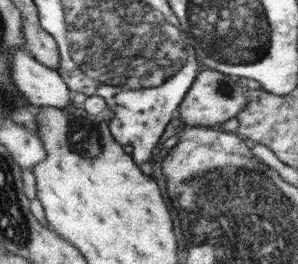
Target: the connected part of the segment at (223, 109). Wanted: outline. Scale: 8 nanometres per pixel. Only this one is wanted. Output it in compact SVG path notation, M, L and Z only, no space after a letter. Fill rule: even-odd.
M204 70L198 74L196 82L188 90L184 101L179 106L177 116L186 127L222 126L227 120L244 110L248 102L248 97L240 88L238 80L232 80L232 76L220 74L216 70Z

